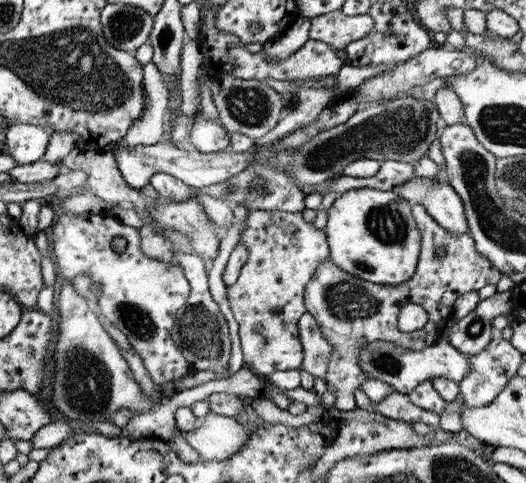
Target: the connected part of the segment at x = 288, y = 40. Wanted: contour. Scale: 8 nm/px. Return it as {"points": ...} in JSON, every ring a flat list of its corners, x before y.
{"points":[[298,17,285,31,264,42,260,52,265,55,267,62,279,62,294,53,296,48,302,47,302,44,308,40,308,28,309,20]]}

